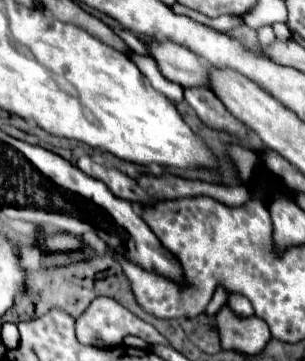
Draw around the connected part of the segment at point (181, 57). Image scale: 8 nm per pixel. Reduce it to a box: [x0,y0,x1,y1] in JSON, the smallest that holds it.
[146,40,208,88]

